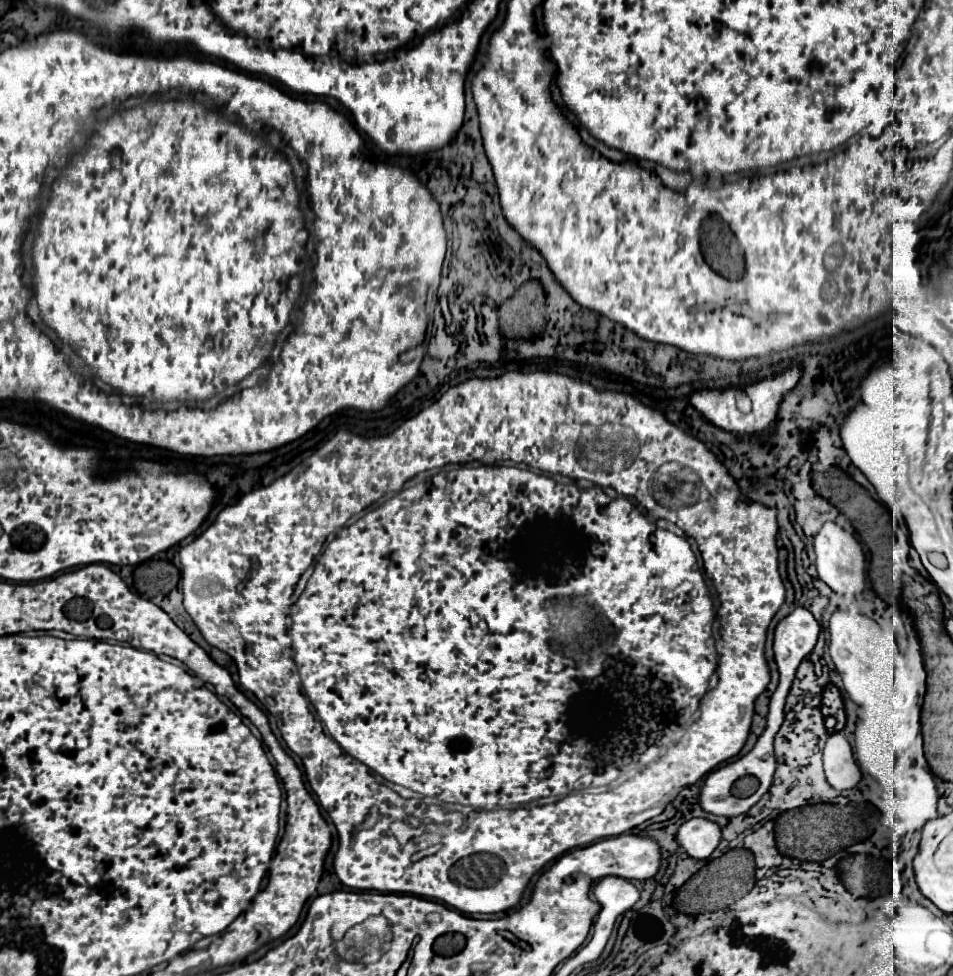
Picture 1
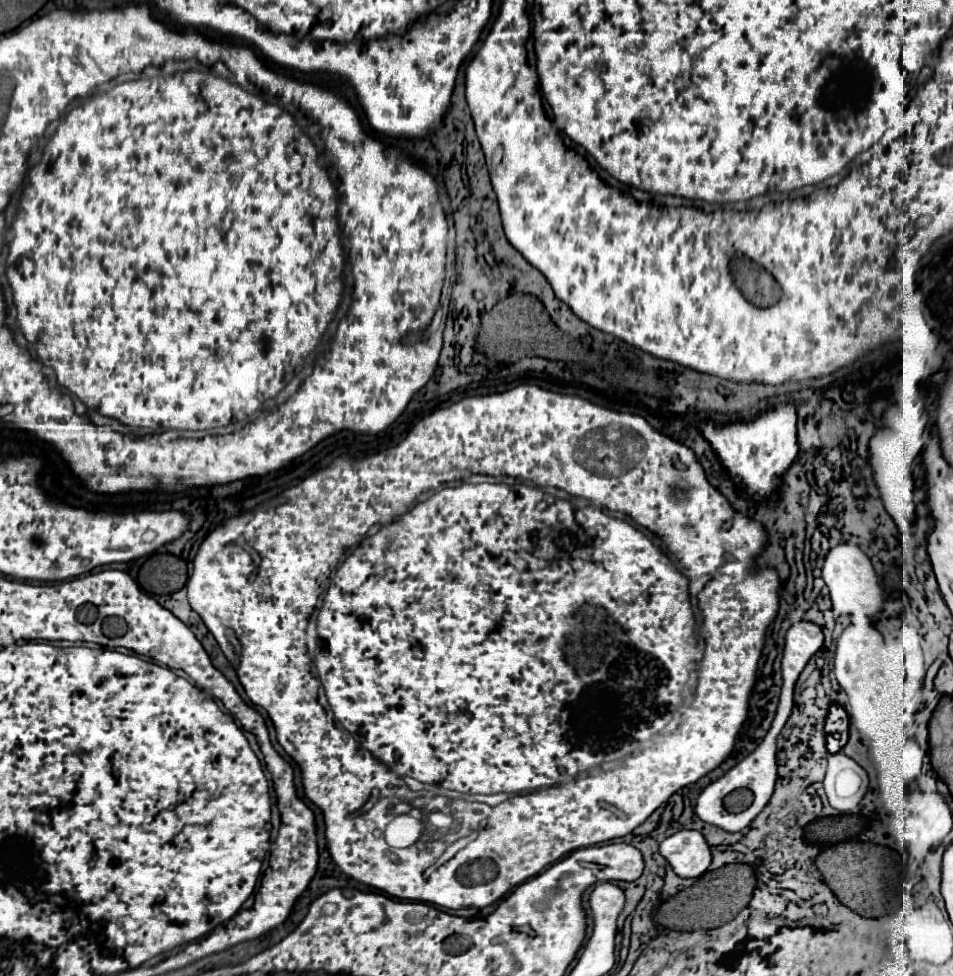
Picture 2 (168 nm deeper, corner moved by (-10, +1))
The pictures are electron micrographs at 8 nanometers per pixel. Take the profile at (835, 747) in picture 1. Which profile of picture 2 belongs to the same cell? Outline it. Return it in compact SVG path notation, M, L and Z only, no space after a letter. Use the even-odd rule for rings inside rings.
M844 752L828 756L824 792L838 814L850 814L868 790L868 774Z

